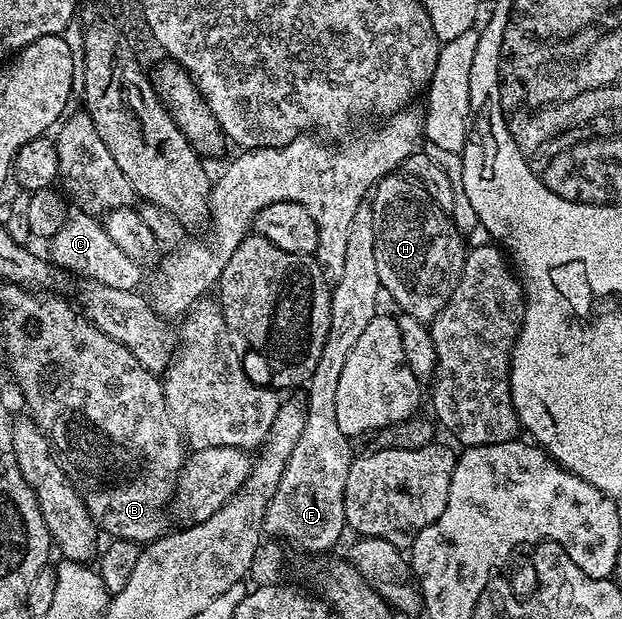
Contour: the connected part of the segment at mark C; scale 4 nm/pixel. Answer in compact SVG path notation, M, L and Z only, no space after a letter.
M83 213L69 214L65 224L50 239L52 255L50 259L57 268L81 271L93 283L101 283L113 289L133 290L140 286L141 264L135 263L114 241L97 216Z

